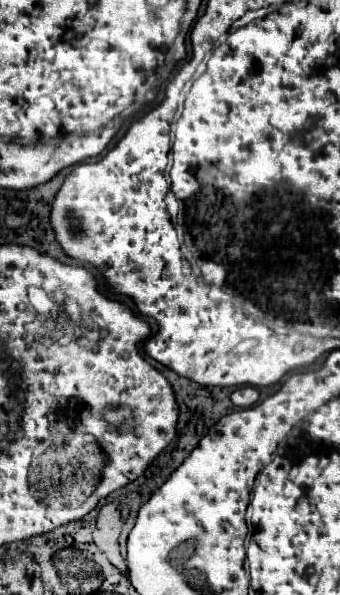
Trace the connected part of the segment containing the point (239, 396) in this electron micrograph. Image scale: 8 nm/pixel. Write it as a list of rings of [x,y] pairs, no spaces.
[[[239,387],[231,393],[231,401],[237,407],[251,407],[259,399],[259,391],[255,387]]]

